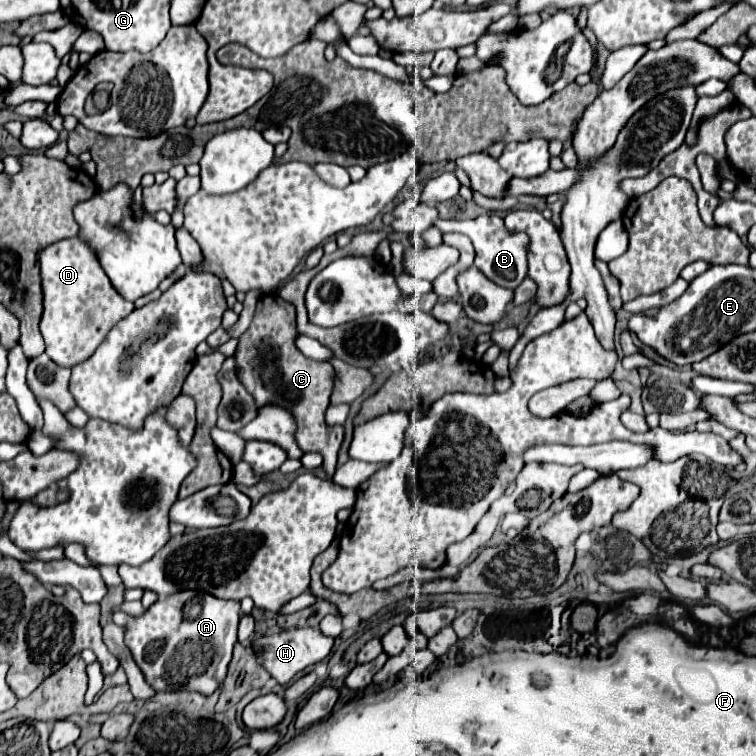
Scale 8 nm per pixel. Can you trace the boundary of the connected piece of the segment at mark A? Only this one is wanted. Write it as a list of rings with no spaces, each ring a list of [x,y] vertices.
[[[181,591],[159,599],[139,619],[127,613],[115,613],[113,623],[127,629],[125,643],[147,683],[157,691],[189,689],[211,695],[225,679],[231,651],[237,643],[239,603],[223,601],[207,593],[195,595],[193,591]]]

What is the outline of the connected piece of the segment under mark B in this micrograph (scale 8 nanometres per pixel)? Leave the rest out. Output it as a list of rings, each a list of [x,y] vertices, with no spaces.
[[[481,215],[481,217],[469,219],[469,221],[439,219],[435,223],[435,227],[439,227],[443,233],[457,231],[457,233],[467,235],[475,245],[475,265],[483,271],[485,277],[489,277],[499,287],[517,289],[521,285],[521,281],[527,277],[529,237],[525,237],[525,233],[511,233],[509,229],[505,229],[503,217],[499,217],[499,215]]]

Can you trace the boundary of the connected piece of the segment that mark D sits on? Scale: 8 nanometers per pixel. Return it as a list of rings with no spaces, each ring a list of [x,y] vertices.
[[[79,237],[61,239],[45,247],[39,255],[39,263],[41,263],[41,277],[43,277],[43,305],[45,305],[41,317],[41,333],[47,345],[45,353],[51,357],[55,365],[71,369],[73,365],[87,361],[97,351],[101,341],[105,341],[109,329],[113,329],[117,321],[127,317],[135,309],[135,305],[131,301],[125,301],[117,293],[117,289],[113,289],[113,283],[109,281],[107,273],[101,269],[101,263],[97,261],[97,251],[91,245],[85,245],[85,241],[81,241]]]

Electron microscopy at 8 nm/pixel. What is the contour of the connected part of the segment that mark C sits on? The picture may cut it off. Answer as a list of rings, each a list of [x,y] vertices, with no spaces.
[[[263,295],[257,303],[257,313],[253,319],[251,329],[241,335],[239,339],[239,347],[235,351],[235,359],[237,359],[237,375],[241,379],[241,383],[253,393],[253,397],[267,397],[269,401],[277,401],[279,405],[287,407],[297,423],[297,443],[299,447],[307,453],[307,451],[317,451],[323,455],[323,467],[329,475],[335,473],[337,467],[337,457],[339,457],[339,449],[343,443],[343,429],[329,429],[329,425],[325,423],[325,411],[329,407],[329,395],[333,391],[333,379],[335,379],[335,371],[329,363],[317,363],[309,357],[305,357],[297,347],[295,347],[295,335],[297,335],[297,313],[295,307],[289,305],[287,301],[283,301],[279,295]]]

